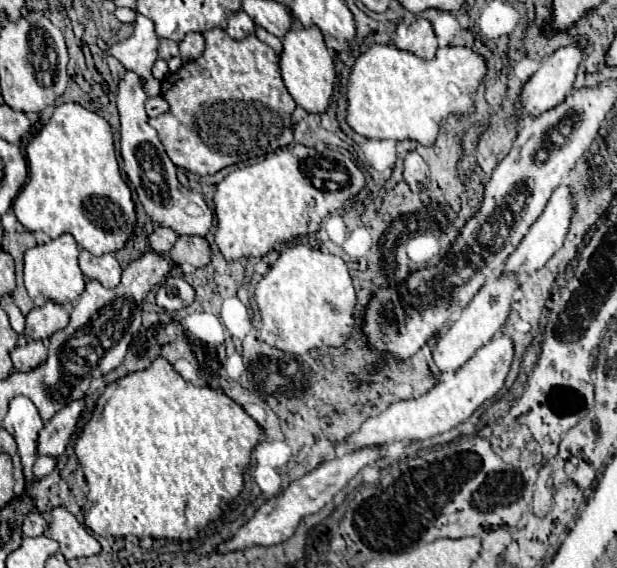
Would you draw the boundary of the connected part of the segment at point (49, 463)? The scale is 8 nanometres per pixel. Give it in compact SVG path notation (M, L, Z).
M39 456L39 458L35 460L35 466L33 466L33 476L35 476L35 480L41 480L41 478L45 478L47 474L51 474L53 468L55 468L55 458L51 458L51 456Z

